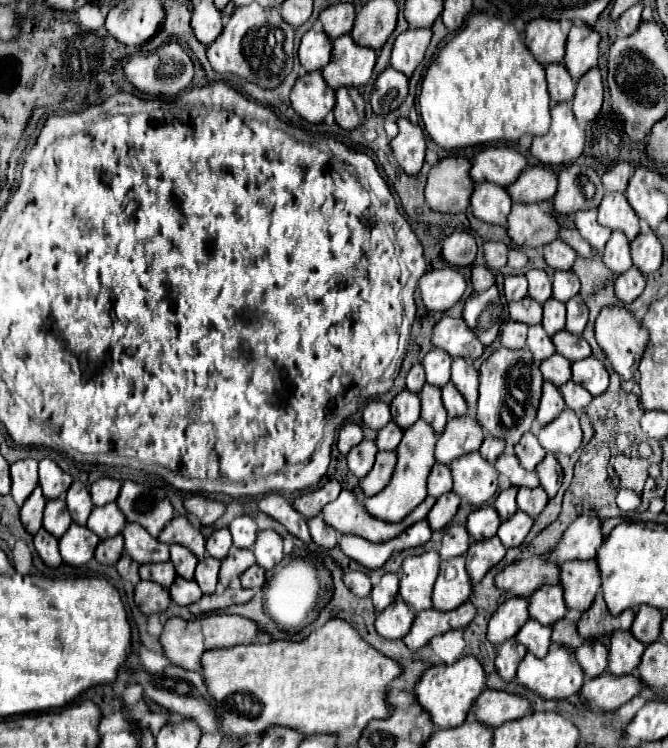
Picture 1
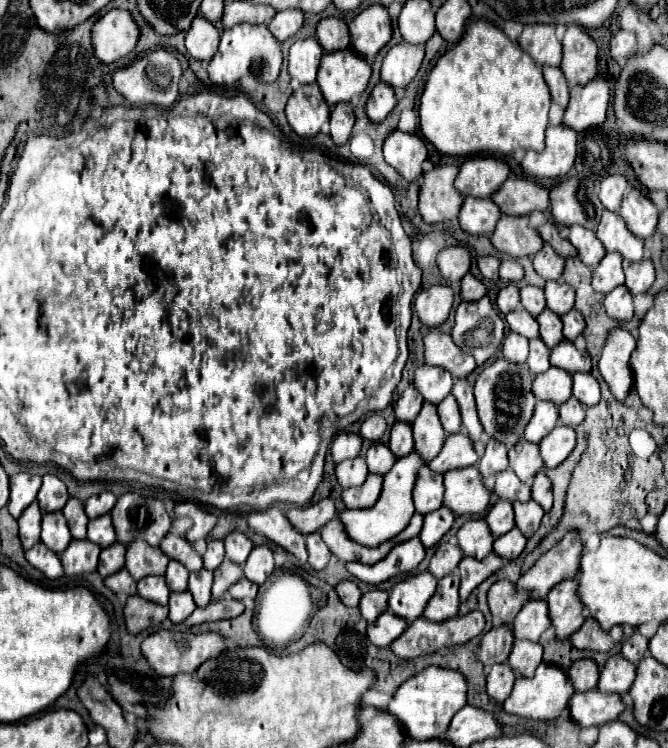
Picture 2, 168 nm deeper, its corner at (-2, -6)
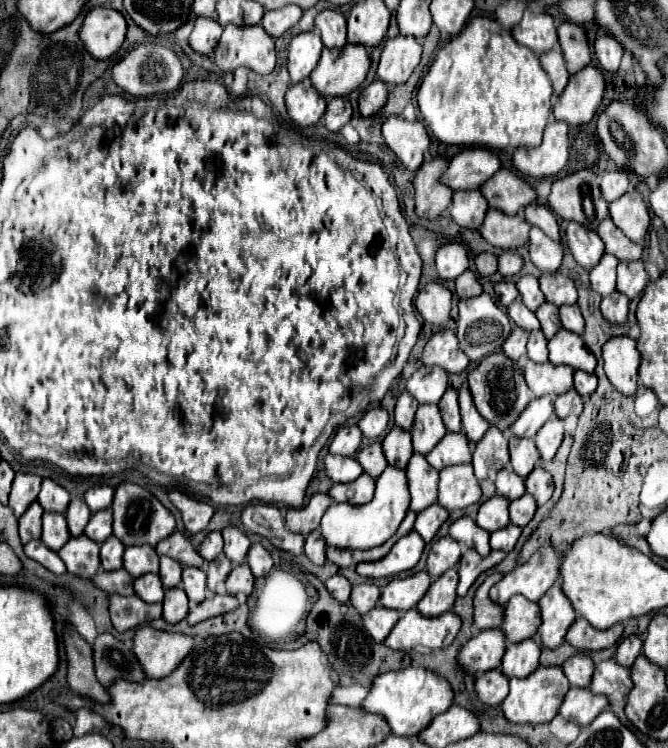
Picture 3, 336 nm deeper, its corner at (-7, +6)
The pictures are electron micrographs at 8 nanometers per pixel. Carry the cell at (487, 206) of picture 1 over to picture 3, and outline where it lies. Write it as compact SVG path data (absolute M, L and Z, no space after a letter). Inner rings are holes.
M473 190L473 192L455 192L449 212L461 228L477 230L485 220L487 208L489 204L485 196L479 190Z

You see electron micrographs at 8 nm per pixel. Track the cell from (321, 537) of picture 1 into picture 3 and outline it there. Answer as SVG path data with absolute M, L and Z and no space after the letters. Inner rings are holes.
M313 530L309 536L307 536L307 540L305 540L305 554L307 554L307 558L313 562L313 564L325 564L325 548L327 548L327 544L325 544L325 540L323 540L323 536L321 536L321 532L319 530Z

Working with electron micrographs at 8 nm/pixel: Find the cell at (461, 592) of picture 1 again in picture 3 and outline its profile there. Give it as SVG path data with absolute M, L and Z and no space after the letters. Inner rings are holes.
M453 566L441 578L433 580L427 594L417 604L417 610L423 616L439 616L439 614L451 610L453 602L457 598L457 594L455 594L457 582L459 582L459 576L457 576L457 568Z

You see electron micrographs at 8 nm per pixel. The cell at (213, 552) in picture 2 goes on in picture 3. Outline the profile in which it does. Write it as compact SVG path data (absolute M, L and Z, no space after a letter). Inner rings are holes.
M209 532L207 538L205 538L205 542L203 542L201 548L199 548L199 554L201 554L207 562L211 562L211 560L217 558L221 552L223 552L223 536L221 536L221 532Z

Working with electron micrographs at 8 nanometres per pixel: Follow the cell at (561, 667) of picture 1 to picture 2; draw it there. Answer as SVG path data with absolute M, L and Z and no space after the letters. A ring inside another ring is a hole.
M540 664L536 668L534 678L518 678L514 682L514 688L512 688L510 696L504 702L504 710L508 714L532 718L532 720L542 720L542 722L544 720L556 720L560 716L560 712L568 706L568 700L570 700L572 694L574 694L574 688L570 686L566 674L560 668Z

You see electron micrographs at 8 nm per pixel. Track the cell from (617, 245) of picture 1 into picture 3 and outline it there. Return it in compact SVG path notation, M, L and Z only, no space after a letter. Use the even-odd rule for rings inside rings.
M603 254L603 258L599 260L599 264L591 270L591 288L601 294L607 296L609 292L615 290L615 278L617 278L617 264L619 260L611 254Z

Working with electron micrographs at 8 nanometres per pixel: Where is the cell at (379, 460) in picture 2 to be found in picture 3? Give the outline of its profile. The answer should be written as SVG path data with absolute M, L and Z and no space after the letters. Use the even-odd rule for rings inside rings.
M373 442L371 446L363 448L363 450L357 454L357 460L361 462L363 470L365 470L367 474L371 474L373 478L377 478L377 476L387 468L387 460L385 460L385 454L383 454L381 442Z

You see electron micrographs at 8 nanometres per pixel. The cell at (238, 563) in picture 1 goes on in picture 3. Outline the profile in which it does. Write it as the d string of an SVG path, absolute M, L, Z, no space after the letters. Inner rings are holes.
M225 554L211 560L211 564L207 566L207 590L209 590L209 594L215 592L217 582L225 580L231 570L233 570L233 562L229 562L229 558Z

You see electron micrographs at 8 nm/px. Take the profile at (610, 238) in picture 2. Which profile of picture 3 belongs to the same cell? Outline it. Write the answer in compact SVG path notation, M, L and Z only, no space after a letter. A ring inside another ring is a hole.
M605 218L599 228L597 234L601 236L601 240L605 242L605 252L617 256L619 260L639 260L643 254L643 246L629 240L615 224L611 218Z

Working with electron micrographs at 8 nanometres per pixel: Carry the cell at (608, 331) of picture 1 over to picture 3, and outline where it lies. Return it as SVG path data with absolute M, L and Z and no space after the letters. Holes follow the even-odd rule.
M615 336L603 346L605 374L611 384L625 396L633 396L637 390L639 352L631 336Z

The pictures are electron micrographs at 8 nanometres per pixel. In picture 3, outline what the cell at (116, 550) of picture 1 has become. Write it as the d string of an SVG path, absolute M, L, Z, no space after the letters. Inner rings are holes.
M109 536L101 544L101 566L105 570L123 568L123 552L125 552L125 544L121 544L121 540L117 540L115 536Z

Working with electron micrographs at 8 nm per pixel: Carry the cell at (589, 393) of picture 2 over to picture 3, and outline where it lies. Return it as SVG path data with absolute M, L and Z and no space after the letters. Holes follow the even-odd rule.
M575 370L575 390L581 396L593 394L595 388L597 388L597 376L595 374L589 374L589 372L583 372L583 370Z

